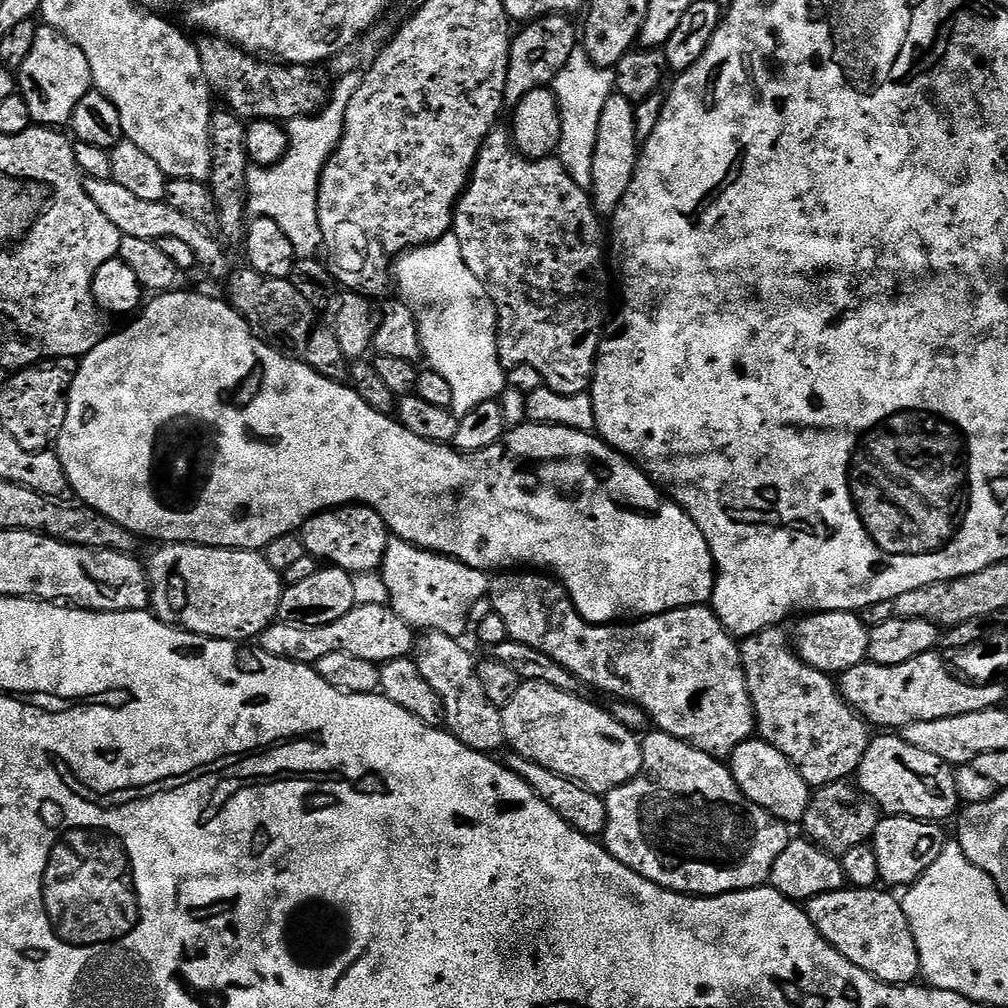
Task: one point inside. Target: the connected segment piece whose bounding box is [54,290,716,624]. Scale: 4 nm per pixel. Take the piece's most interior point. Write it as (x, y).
(281, 443)

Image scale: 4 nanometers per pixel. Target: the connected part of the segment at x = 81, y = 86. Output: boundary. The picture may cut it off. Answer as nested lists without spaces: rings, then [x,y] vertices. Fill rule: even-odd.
[[[47,26],[37,27],[34,47],[18,70],[18,95],[26,98],[33,125],[67,125],[78,102],[82,102],[82,98],[86,98],[93,88],[90,62],[86,62],[86,54],[82,54],[82,50],[78,50],[78,46],[74,46],[66,34]]]

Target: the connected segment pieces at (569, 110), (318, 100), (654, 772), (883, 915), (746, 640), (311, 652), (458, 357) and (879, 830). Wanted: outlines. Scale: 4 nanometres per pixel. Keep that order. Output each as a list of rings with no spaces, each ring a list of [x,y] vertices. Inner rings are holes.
[[[577,46],[574,54],[570,54],[570,62],[558,70],[550,85],[556,96],[556,104],[560,107],[560,146],[558,159],[585,190],[591,189],[594,178],[594,146],[598,146],[598,121],[602,118],[602,109],[608,99],[616,92],[616,74],[613,69],[603,68],[594,62]]]
[[[201,35],[195,41],[196,49],[202,62],[202,74],[206,74],[206,83],[217,97],[224,99],[223,107],[233,112],[245,122],[254,120],[275,120],[287,122],[296,120],[300,116],[314,116],[330,99],[330,88],[315,76],[311,67],[302,64],[281,64],[268,58],[253,56],[244,52],[236,44],[230,43],[217,36]]]
[[[652,730],[643,737],[640,749],[644,759],[642,770],[630,782],[618,786],[606,796],[608,822],[602,843],[608,849],[608,853],[618,862],[622,862],[622,866],[634,870],[634,874],[638,874],[643,880],[649,880],[658,886],[669,888],[672,892],[682,892],[689,896],[721,896],[727,892],[745,892],[751,888],[767,885],[772,879],[772,867],[774,862],[778,862],[778,854],[782,854],[782,850],[786,850],[788,845],[790,839],[789,825],[782,820],[775,820],[766,810],[762,810],[762,806],[750,802],[746,798],[746,794],[742,794],[738,782],[734,782],[731,767],[727,763],[698,750],[688,741],[679,740],[659,730]]]
[[[845,887],[842,892],[831,892],[830,894],[818,894],[818,898],[807,901],[806,911],[810,922],[822,934],[822,938],[838,954],[845,956],[854,966],[866,970],[875,980],[881,980],[884,984],[899,984],[908,986],[913,983],[912,979],[920,976],[920,959],[918,958],[918,946],[914,942],[914,934],[910,930],[910,922],[904,913],[903,903],[892,896],[888,890],[874,888]]]
[[[777,626],[775,628],[767,628],[762,630],[758,634],[753,636],[743,637],[739,641],[740,657],[742,658],[742,666],[744,667],[744,673],[746,674],[746,686],[748,687],[748,693],[752,699],[752,709],[756,715],[756,732],[759,739],[765,740],[770,746],[774,746],[774,750],[778,750],[782,754],[786,754],[786,758],[793,766],[798,770],[798,774],[802,774],[802,778],[808,783],[808,787],[815,790],[818,788],[825,788],[827,784],[833,784],[839,780],[848,780],[849,777],[859,769],[862,758],[866,754],[868,749],[868,742],[870,739],[870,728],[862,717],[851,706],[844,701],[844,697],[841,696],[837,681],[833,679],[827,672],[819,672],[814,670],[814,666],[810,666],[806,662],[802,662],[802,658],[794,647],[793,641],[784,633],[783,627]]]
[[[388,604],[356,605],[350,610],[350,614],[338,618],[338,622],[330,622],[330,626],[290,626],[279,622],[271,624],[258,638],[258,648],[266,654],[274,654],[278,658],[286,658],[290,662],[299,664],[315,666],[319,660],[326,658],[326,654],[341,652],[342,654],[354,654],[354,658],[366,658],[366,662],[374,662],[383,666],[391,660],[402,660],[413,655],[412,636],[414,636],[414,629],[406,622],[402,622],[402,618],[398,618],[398,614],[394,614],[394,610]]]
[[[449,234],[432,244],[421,244],[419,248],[405,252],[394,265],[394,284],[397,289],[400,287],[399,299],[410,306],[418,322],[420,351],[423,359],[428,359],[427,367],[442,374],[442,378],[450,382],[450,390],[454,390],[451,409],[455,416],[470,414],[474,406],[497,399],[506,388],[506,369],[498,354],[496,307],[484,289],[484,283],[470,274],[470,266],[466,266],[462,258],[462,246],[458,246],[456,235]]]
[[[884,816],[874,830],[871,846],[874,855],[878,857],[878,874],[880,884],[889,889],[907,889],[938,862],[938,854],[942,854],[950,836],[944,833],[945,825],[931,820],[915,820],[909,816]],[[889,884],[889,885],[888,885]]]

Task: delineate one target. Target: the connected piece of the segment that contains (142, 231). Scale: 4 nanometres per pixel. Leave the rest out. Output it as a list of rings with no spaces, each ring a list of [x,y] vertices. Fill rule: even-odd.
[[[86,178],[84,189],[90,198],[93,198],[94,204],[98,210],[109,218],[110,222],[123,237],[133,240],[151,240],[160,241],[164,237],[176,238],[192,248],[196,254],[197,263],[203,268],[210,269],[211,274],[216,278],[225,279],[232,270],[228,258],[221,244],[212,234],[200,224],[194,222],[192,218],[187,218],[186,214],[179,213],[174,207],[170,206],[166,200],[158,202],[143,201],[142,198],[136,198],[130,190],[123,189],[118,183],[112,180],[100,180]]]

